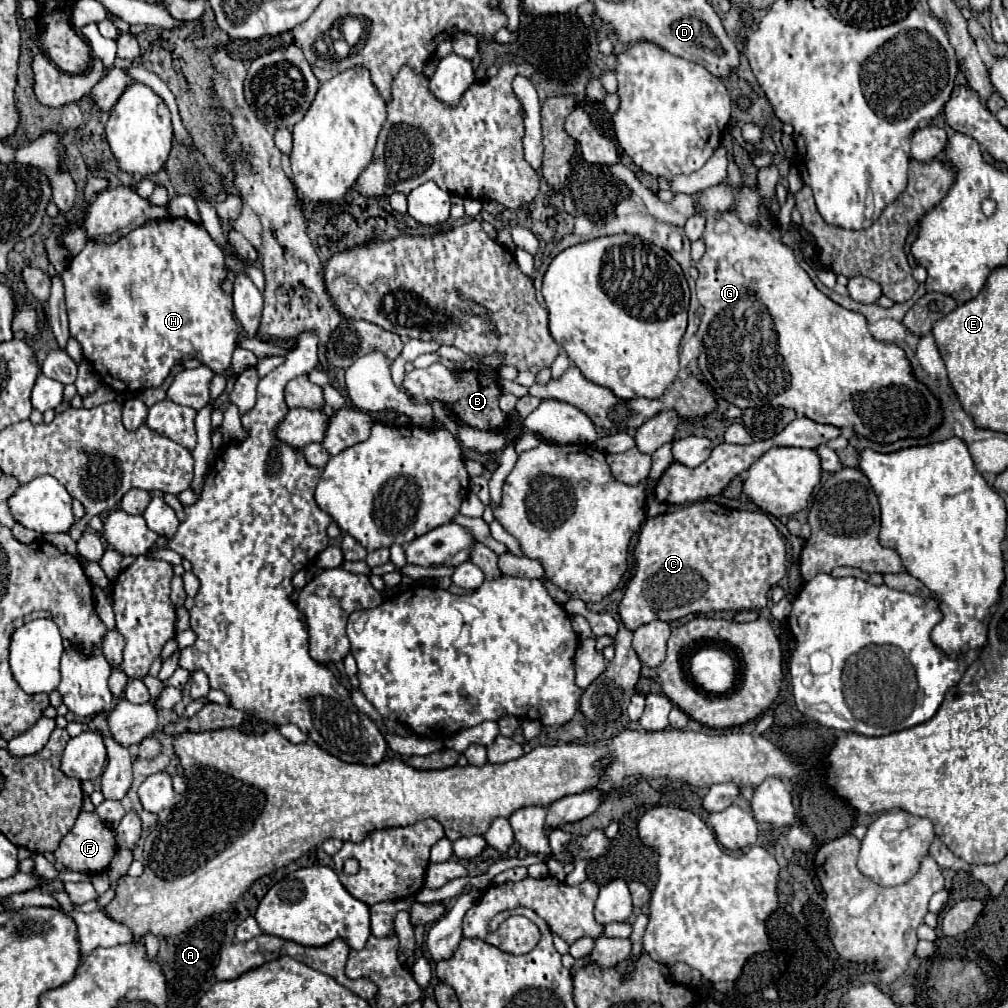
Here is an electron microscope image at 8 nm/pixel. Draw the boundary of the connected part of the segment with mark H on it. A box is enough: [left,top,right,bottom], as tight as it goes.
[61,218,239,394]

